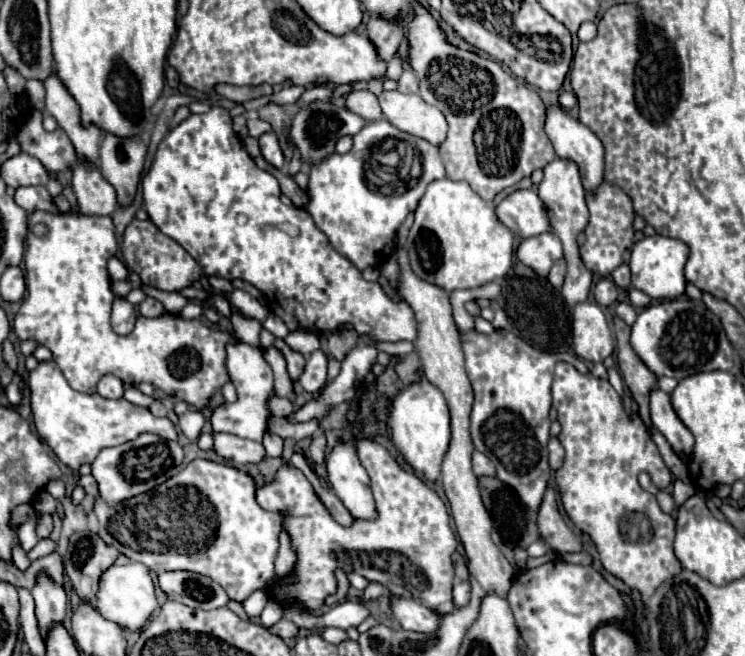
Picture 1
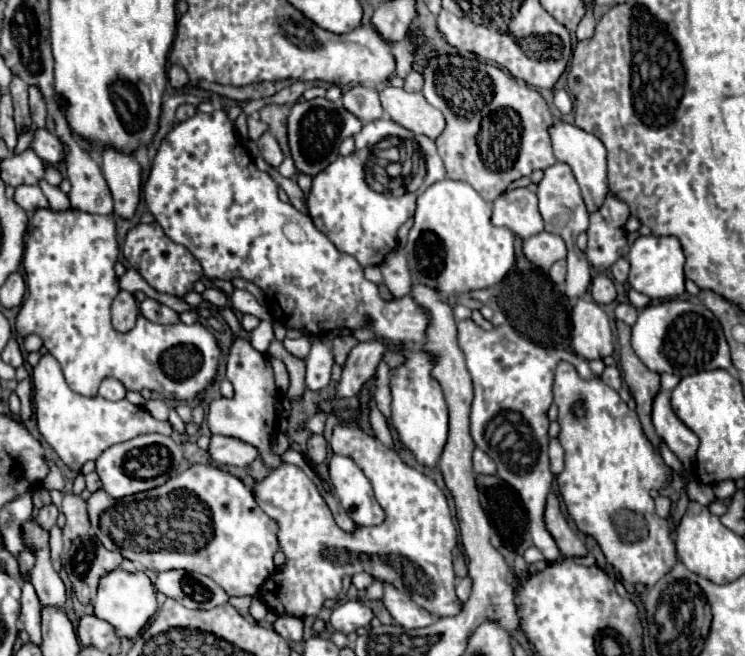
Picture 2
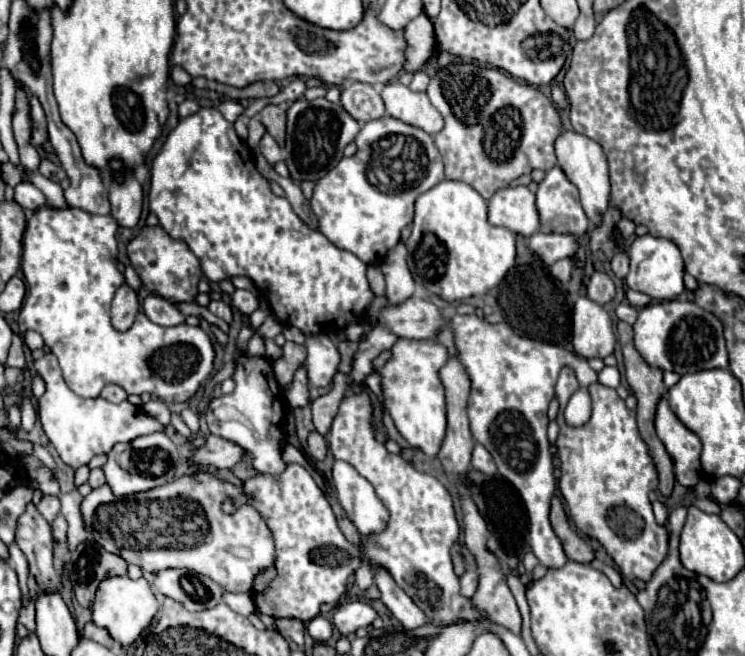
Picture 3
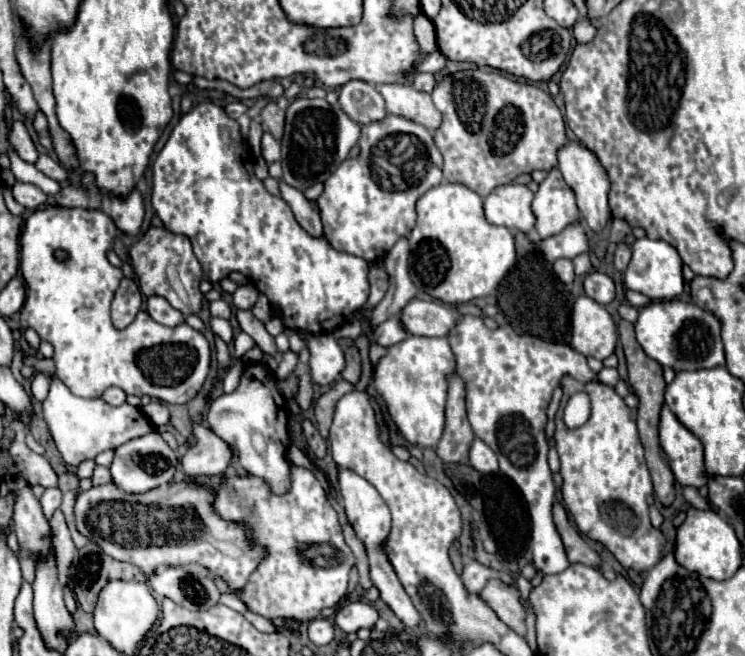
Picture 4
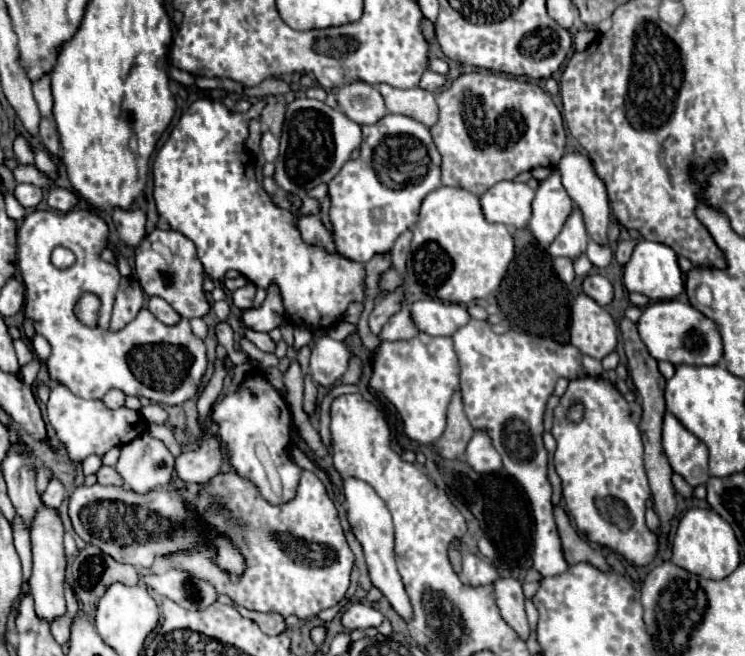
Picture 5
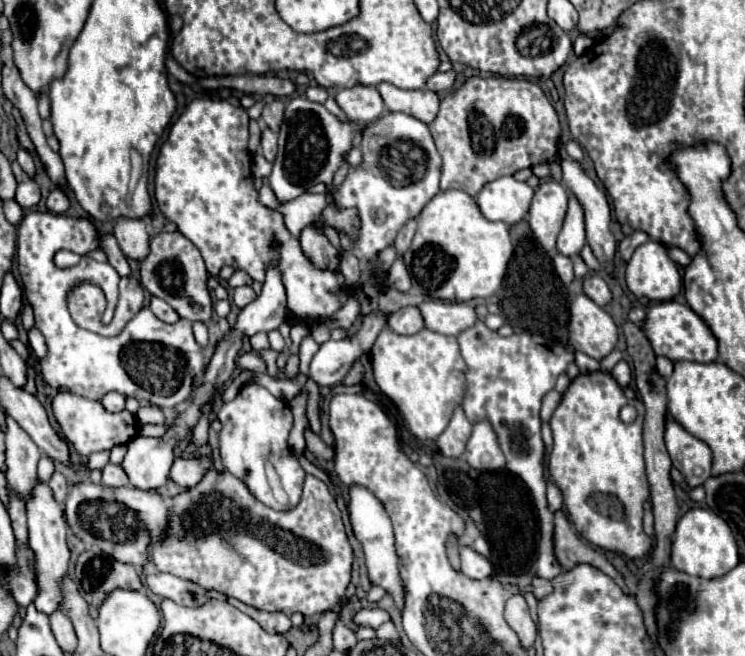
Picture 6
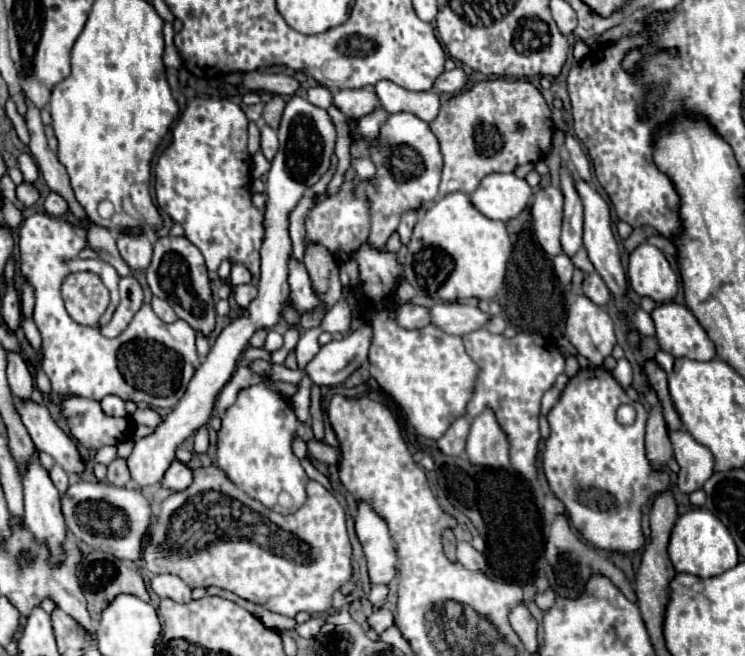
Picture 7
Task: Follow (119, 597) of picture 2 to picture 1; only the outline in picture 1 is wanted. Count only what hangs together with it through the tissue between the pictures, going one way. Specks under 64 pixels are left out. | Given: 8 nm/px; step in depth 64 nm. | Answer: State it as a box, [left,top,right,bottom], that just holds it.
[96,562,156,630]

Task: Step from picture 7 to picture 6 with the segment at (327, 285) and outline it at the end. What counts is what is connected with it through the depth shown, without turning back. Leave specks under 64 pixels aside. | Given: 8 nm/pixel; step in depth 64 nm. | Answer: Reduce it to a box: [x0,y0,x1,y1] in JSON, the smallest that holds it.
[300,224,340,268]

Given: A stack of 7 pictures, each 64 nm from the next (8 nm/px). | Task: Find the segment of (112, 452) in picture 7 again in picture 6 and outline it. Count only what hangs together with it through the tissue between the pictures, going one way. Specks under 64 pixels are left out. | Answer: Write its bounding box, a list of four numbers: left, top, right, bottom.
[88,452,108,470]

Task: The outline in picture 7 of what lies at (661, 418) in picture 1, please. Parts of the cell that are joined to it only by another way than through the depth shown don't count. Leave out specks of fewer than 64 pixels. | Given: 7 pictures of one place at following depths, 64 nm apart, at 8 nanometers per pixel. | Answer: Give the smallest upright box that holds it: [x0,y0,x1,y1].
[668,430,714,494]

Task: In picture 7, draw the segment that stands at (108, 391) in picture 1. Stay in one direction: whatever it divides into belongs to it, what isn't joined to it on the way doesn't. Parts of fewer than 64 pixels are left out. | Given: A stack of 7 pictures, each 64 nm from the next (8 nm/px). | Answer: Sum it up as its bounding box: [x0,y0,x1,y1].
[100,394,126,416]

